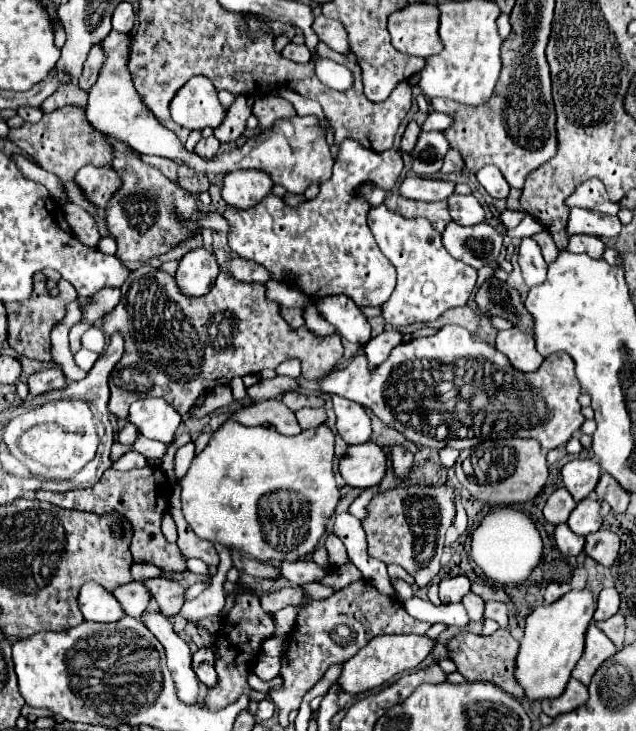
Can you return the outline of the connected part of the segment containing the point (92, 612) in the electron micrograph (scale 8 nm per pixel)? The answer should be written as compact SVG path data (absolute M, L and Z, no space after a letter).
M87 582L79 592L79 608L85 620L91 622L117 622L125 616L119 602L95 582Z

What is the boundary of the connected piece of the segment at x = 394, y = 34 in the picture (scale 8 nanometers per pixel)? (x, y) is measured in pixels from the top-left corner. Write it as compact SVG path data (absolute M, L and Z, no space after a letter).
M409 4L389 16L391 42L399 52L429 58L441 52L443 44L437 34L439 8L433 4Z

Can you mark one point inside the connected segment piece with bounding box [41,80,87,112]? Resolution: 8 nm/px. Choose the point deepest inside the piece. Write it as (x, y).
(70, 93)

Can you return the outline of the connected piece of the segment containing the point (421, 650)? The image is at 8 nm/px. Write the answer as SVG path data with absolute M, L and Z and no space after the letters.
M417 634L375 636L353 658L343 662L341 674L337 678L339 690L349 692L349 694L361 694L361 692L379 688L381 684L391 680L395 674L401 674L405 670L413 670L415 666L419 666L427 658L427 654L433 650L433 646L435 646L435 640L427 636L417 636Z

